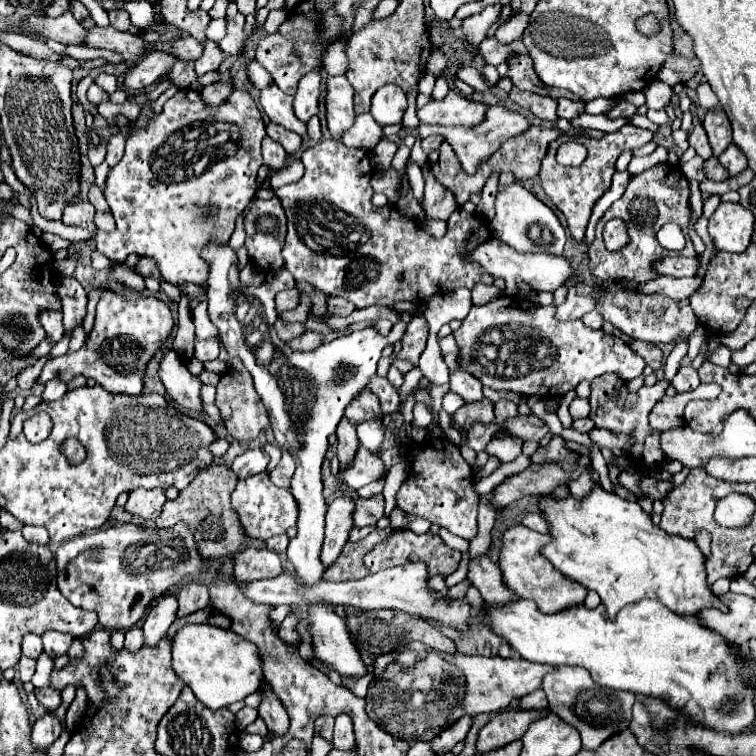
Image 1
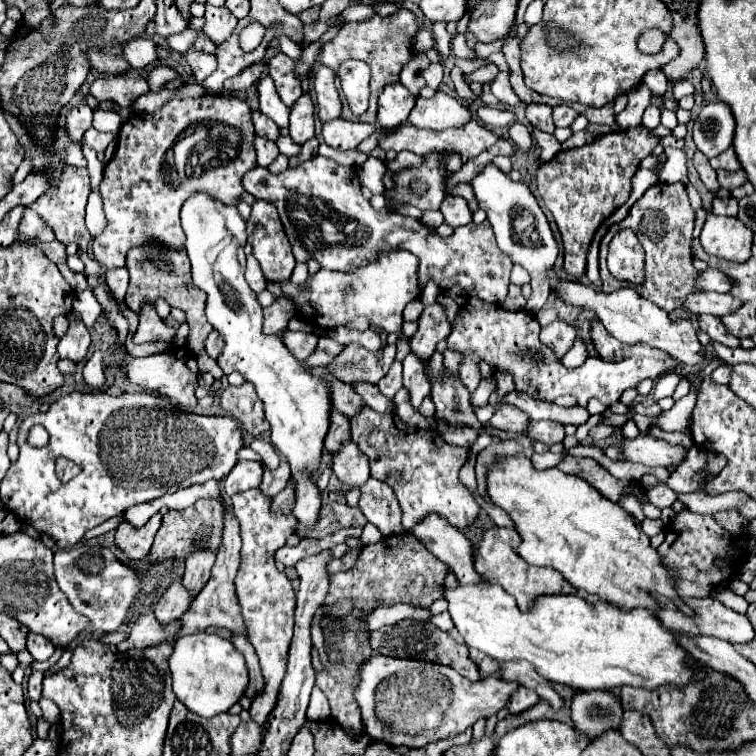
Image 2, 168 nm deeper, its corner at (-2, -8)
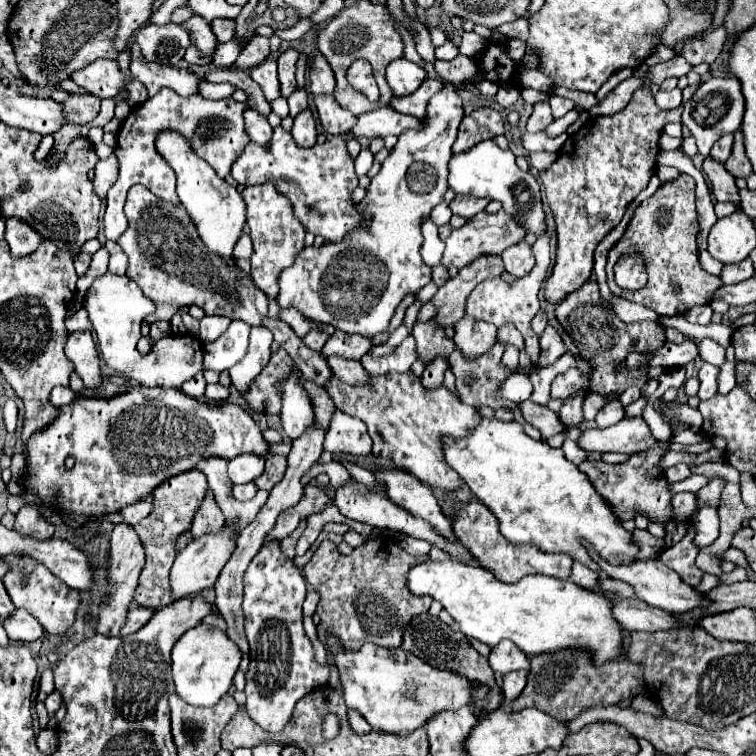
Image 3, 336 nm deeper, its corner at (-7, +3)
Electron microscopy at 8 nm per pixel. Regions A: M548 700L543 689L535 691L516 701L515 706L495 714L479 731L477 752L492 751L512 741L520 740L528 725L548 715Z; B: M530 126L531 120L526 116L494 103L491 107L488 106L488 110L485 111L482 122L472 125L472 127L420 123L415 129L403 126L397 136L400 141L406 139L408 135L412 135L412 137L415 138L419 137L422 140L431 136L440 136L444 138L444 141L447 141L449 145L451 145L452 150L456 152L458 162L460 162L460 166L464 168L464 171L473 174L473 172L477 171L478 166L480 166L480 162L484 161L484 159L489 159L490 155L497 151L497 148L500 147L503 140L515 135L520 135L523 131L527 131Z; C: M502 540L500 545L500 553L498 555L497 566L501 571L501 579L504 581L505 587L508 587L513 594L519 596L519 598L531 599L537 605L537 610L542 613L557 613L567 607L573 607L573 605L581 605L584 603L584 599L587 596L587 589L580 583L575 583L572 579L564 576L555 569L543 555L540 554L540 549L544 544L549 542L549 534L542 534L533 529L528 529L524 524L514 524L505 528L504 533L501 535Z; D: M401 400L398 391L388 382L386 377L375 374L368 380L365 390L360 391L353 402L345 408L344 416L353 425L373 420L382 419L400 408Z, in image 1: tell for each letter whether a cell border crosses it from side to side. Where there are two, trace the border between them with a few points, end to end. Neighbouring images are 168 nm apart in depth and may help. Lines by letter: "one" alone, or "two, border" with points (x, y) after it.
A: two, border (514, 706), (523, 710), (546, 708)
B: one
C: one
D: two, border (366, 388), (378, 400), (380, 411), (383, 414)

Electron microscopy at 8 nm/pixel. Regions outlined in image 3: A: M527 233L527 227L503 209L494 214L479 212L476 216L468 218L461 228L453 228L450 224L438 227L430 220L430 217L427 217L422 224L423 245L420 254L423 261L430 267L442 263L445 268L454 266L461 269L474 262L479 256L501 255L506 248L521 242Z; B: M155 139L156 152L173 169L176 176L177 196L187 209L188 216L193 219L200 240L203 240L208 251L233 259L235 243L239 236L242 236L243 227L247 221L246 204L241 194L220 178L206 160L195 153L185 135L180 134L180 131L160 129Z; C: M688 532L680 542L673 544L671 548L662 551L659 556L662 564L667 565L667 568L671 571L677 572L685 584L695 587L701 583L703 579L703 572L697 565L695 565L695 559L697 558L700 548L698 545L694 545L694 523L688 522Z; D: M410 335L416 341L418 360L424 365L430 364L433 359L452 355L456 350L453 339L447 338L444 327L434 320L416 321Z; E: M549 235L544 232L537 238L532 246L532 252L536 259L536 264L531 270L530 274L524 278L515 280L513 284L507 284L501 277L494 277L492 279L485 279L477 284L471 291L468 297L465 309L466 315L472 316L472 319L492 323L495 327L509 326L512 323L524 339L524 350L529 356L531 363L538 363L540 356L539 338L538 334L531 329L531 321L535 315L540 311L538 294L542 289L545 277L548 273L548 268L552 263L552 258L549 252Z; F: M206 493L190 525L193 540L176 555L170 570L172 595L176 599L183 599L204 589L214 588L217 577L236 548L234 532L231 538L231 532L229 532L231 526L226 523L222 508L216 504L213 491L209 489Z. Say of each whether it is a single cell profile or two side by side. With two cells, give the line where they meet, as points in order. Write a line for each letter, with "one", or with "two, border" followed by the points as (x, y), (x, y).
A: two, border (438, 227), (437, 235), (444, 244), (441, 256), (442, 262)
B: one
C: one
D: one
E: one
F: two, border (225, 522), (217, 531), (208, 532), (193, 539)

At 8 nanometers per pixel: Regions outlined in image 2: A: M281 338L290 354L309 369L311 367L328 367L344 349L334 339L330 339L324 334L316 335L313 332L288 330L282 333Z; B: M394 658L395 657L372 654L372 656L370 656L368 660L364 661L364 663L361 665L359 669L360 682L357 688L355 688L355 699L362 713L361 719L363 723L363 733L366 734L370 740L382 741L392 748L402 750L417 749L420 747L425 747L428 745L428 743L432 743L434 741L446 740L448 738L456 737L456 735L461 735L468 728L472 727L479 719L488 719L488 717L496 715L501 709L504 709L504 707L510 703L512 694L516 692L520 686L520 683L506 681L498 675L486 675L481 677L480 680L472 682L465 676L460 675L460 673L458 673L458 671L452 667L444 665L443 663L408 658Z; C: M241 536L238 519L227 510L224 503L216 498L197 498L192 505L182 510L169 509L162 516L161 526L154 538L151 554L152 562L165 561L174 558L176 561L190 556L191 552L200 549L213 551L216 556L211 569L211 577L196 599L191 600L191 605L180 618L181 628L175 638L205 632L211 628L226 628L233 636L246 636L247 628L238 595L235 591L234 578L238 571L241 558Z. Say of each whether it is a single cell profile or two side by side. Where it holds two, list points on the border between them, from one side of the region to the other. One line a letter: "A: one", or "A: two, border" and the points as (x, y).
A: two, border (319, 335), (313, 351), (304, 360), (305, 363)
B: one
C: two, border (226, 509), (222, 518), (221, 542), (217, 553)

